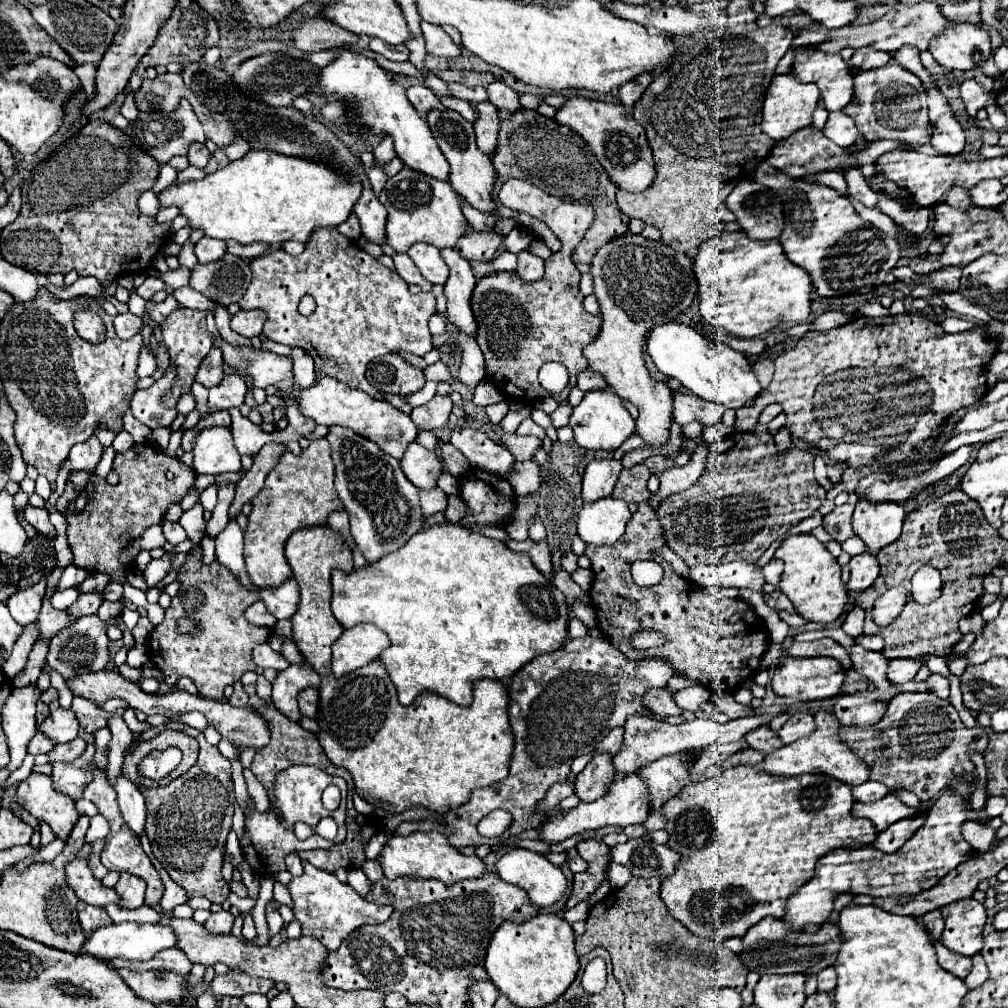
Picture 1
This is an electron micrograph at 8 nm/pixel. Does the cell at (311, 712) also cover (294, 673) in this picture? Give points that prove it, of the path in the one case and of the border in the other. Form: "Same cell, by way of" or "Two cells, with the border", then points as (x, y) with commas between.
Two cells, with the border (302, 717), (298, 705), (299, 694), (303, 690), (306, 690), (307, 688), (318, 688)

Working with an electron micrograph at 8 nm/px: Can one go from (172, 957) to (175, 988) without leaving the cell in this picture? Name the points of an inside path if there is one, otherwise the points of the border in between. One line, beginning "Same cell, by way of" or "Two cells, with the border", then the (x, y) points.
Two cells, with the border (117, 970), (128, 968), (136, 973), (167, 971), (187, 977)

